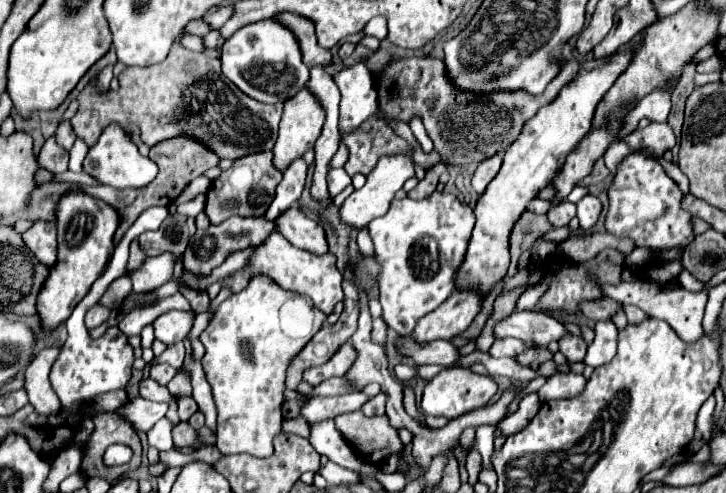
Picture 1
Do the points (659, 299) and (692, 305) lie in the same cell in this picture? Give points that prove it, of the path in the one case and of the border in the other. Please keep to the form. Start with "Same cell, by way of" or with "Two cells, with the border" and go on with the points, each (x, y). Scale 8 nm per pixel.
Same cell, by way of (664, 305)

